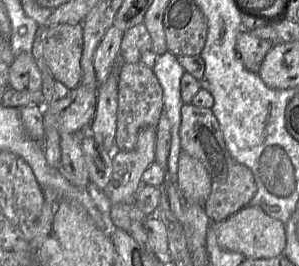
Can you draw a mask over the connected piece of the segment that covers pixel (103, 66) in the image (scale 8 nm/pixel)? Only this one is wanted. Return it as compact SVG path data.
M113 25L107 30L97 47L94 56L94 67L99 85L104 83L112 71L117 68L123 35L124 32Z

